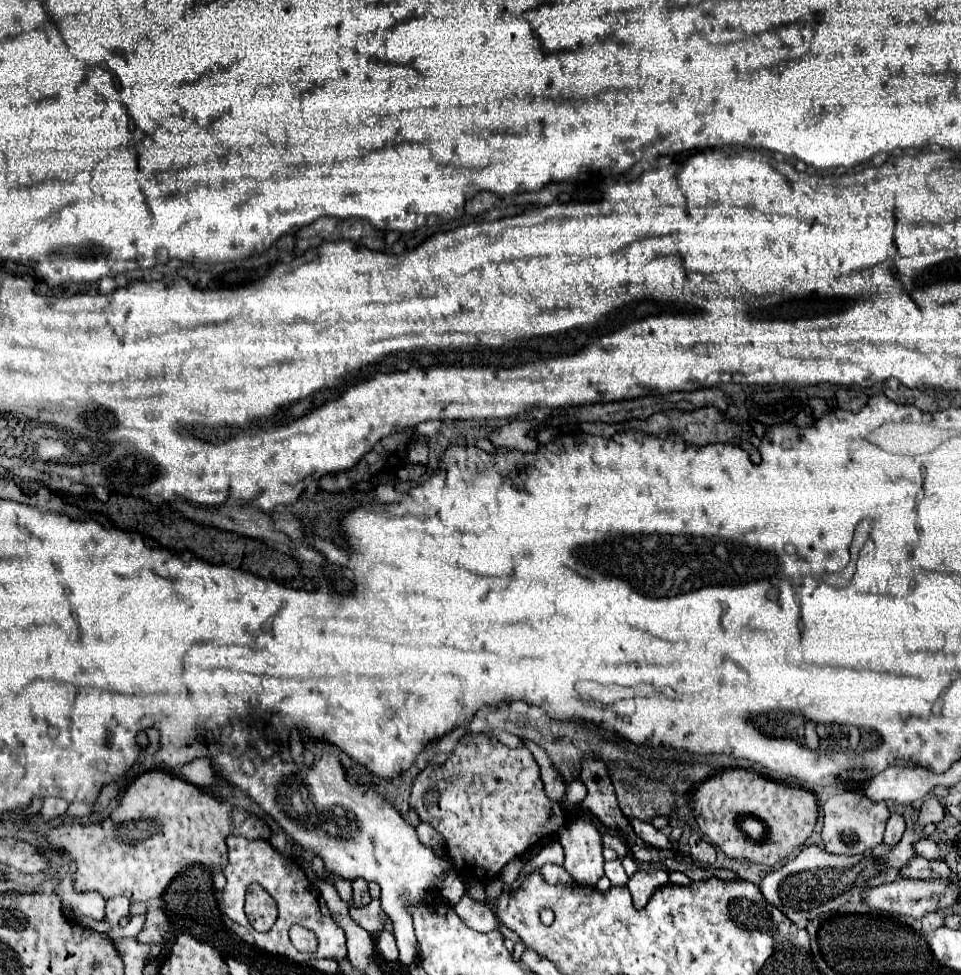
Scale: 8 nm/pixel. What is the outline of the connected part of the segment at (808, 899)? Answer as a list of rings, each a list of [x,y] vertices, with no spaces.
[[[928,797],[922,805],[922,813],[918,817],[916,829],[906,829],[902,841],[896,847],[884,847],[882,843],[876,849],[862,855],[832,855],[818,847],[804,847],[796,855],[796,859],[784,863],[774,873],[768,873],[762,879],[760,891],[768,899],[768,903],[778,907],[792,923],[804,925],[806,919],[810,921],[820,913],[834,911],[836,907],[848,903],[852,897],[856,897],[858,893],[870,887],[898,879],[900,867],[908,863],[912,855],[916,855],[912,851],[912,843],[920,839],[922,827],[932,821],[942,821],[942,817],[944,817],[944,807],[940,805],[940,801],[936,797]]]

